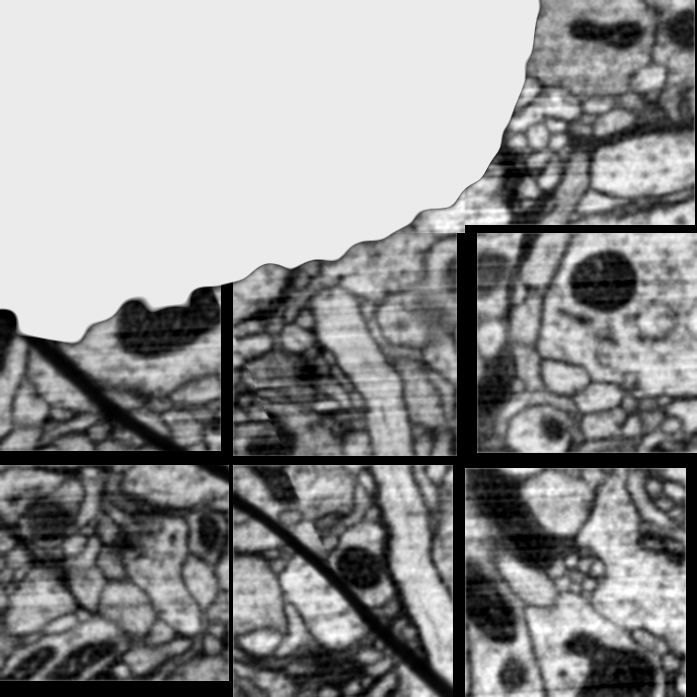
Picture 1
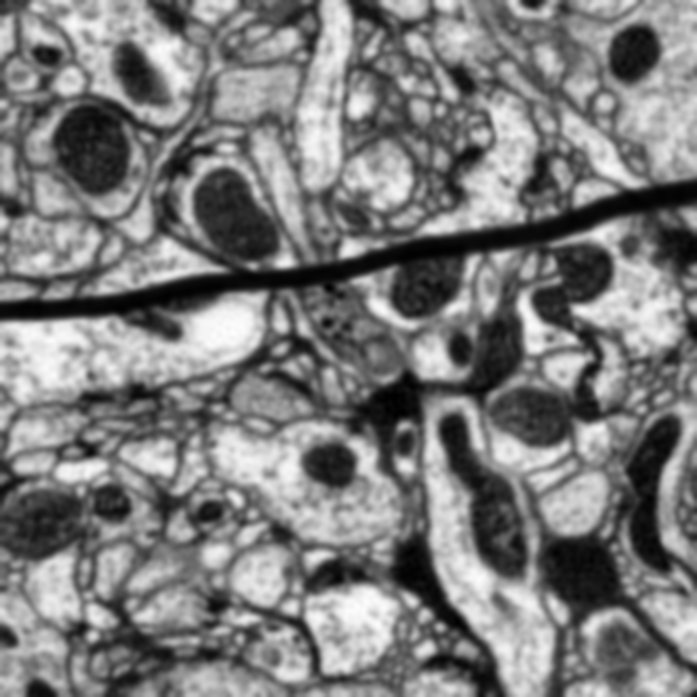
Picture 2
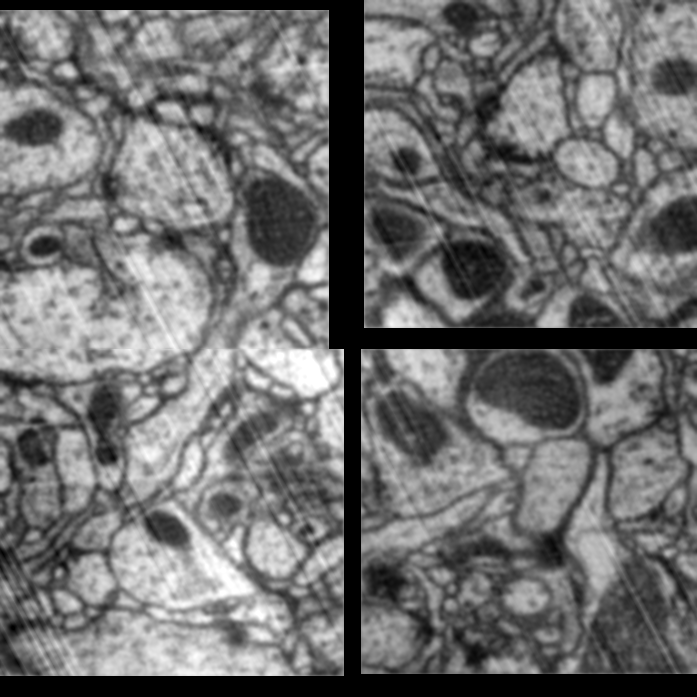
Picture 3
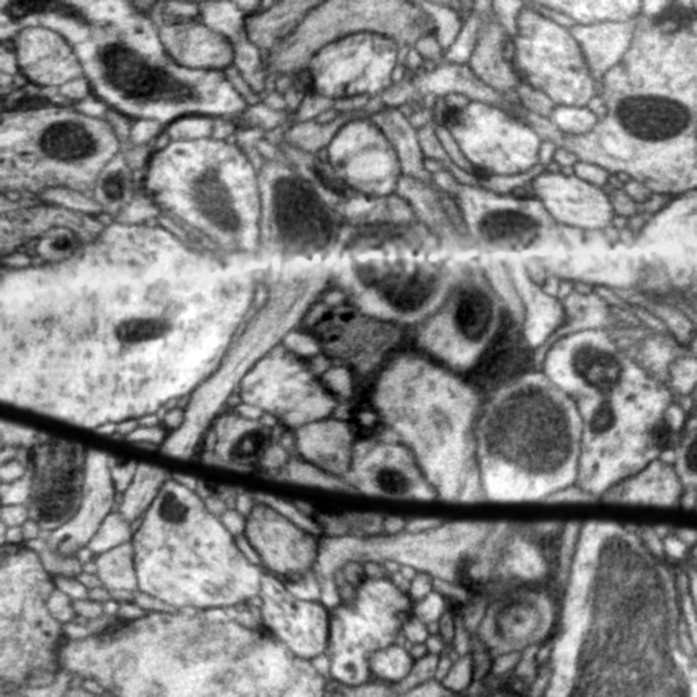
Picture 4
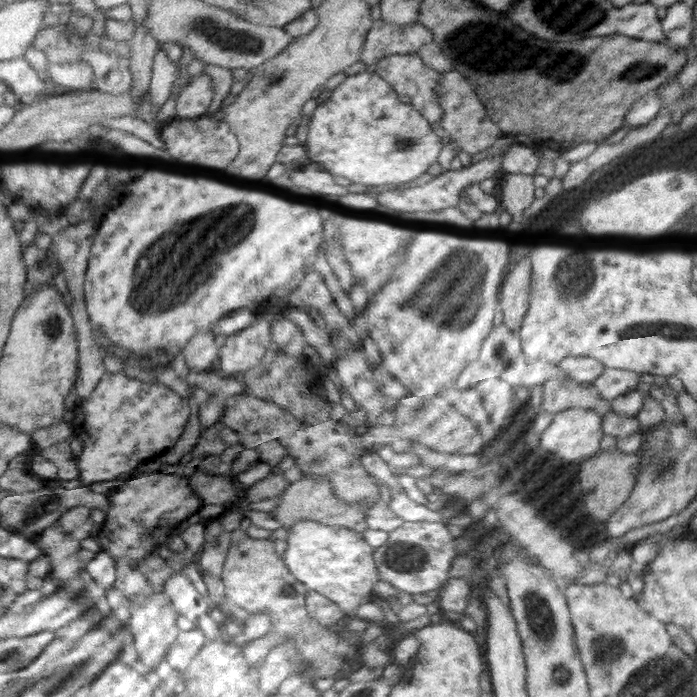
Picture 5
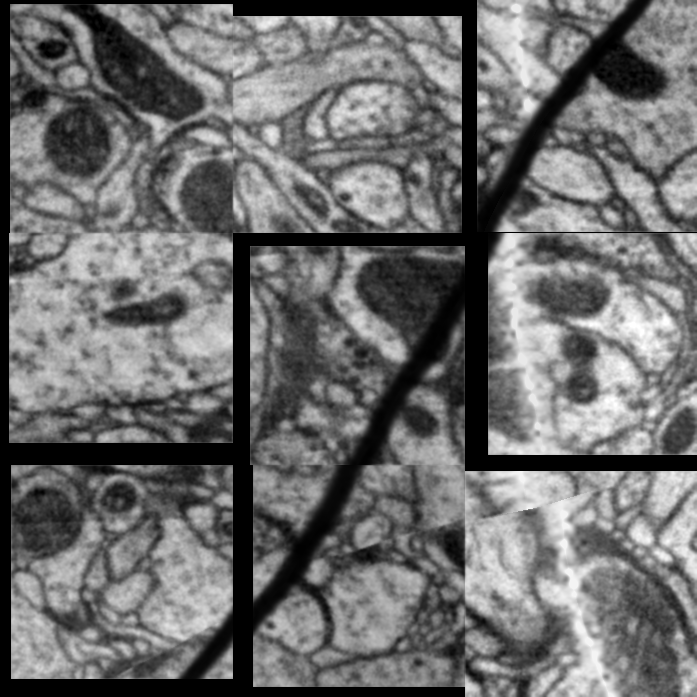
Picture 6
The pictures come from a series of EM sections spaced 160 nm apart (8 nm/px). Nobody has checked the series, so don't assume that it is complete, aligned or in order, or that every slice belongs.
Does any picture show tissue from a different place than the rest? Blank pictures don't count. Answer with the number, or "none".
none

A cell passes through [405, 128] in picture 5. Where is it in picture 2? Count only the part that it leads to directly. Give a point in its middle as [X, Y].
[382, 176]

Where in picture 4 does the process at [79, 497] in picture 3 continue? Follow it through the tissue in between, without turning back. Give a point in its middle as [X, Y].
[99, 489]

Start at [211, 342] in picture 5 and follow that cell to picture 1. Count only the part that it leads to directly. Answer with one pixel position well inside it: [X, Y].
[203, 391]

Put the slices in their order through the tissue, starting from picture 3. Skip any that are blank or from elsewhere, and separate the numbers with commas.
3, 4, 6, 2, 1, 5

